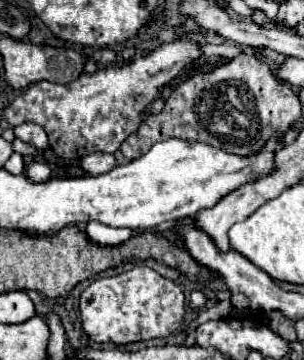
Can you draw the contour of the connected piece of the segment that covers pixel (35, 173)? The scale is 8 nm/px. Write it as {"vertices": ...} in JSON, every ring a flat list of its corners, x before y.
{"vertices":[[32,162,32,164,26,168,26,172,28,172,30,180,34,180,34,182,46,182,46,180,50,178,50,168,48,168,48,164,44,164,44,162]]}

